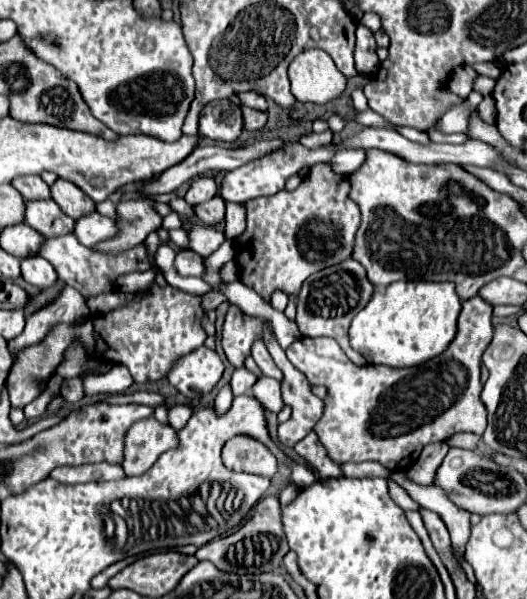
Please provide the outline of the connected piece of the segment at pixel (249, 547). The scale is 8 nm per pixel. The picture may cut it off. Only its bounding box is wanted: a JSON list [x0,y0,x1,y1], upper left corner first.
[197,495,289,573]

